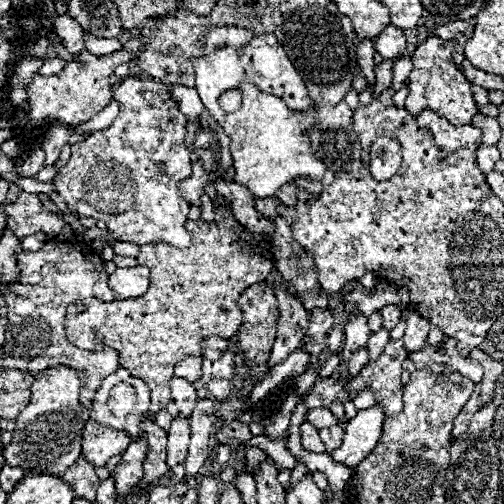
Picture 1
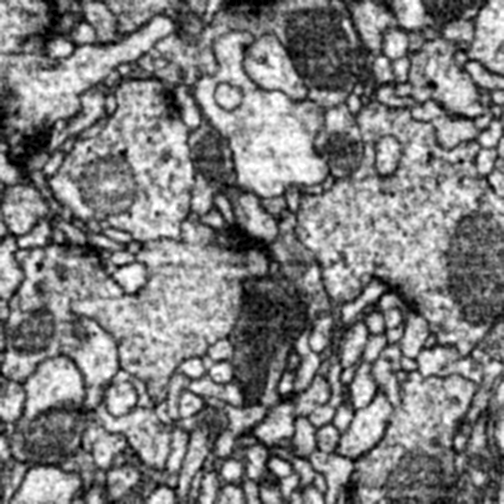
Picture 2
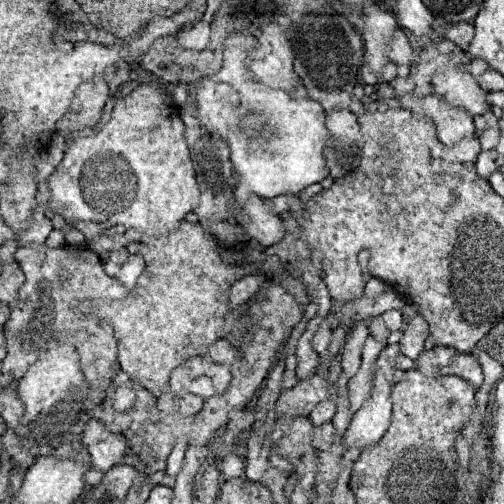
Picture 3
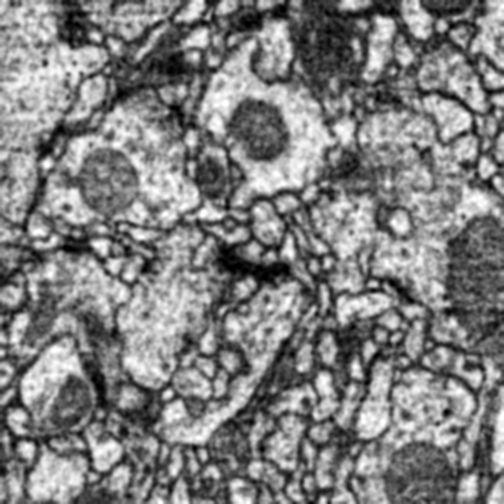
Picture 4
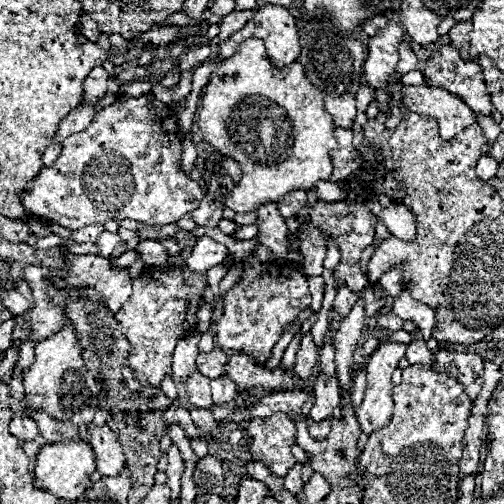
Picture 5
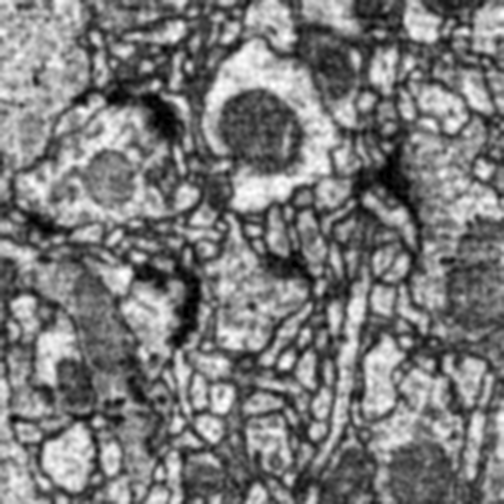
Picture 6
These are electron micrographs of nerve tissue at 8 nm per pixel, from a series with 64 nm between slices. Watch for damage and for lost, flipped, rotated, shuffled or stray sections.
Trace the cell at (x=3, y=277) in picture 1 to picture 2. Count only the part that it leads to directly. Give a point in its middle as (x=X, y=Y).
(x=4, y=276)

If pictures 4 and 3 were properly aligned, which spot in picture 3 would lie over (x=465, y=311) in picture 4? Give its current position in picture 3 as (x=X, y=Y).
(x=465, y=311)

